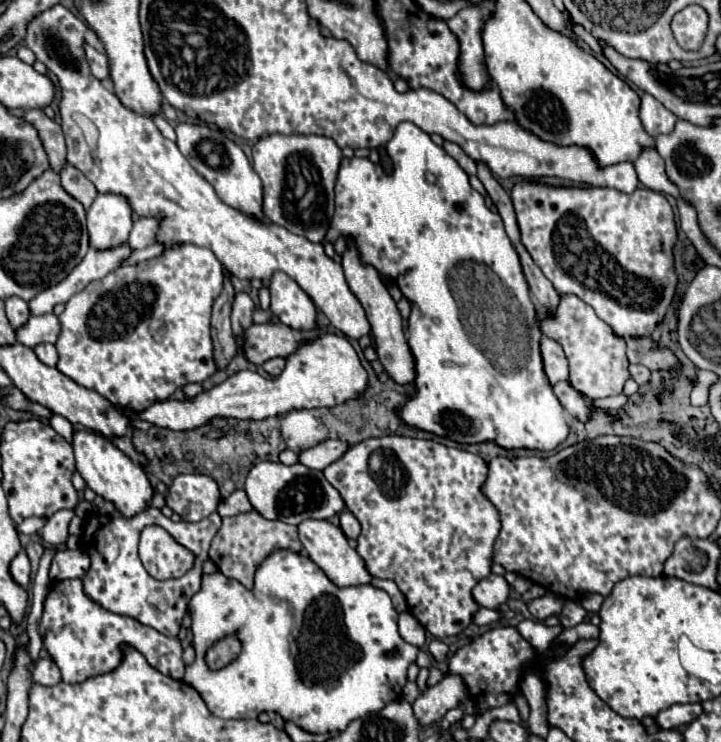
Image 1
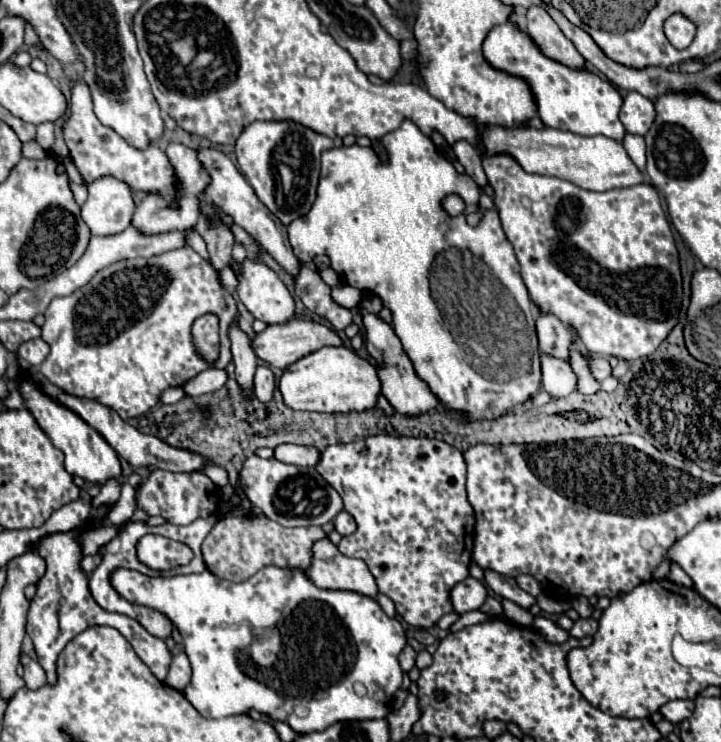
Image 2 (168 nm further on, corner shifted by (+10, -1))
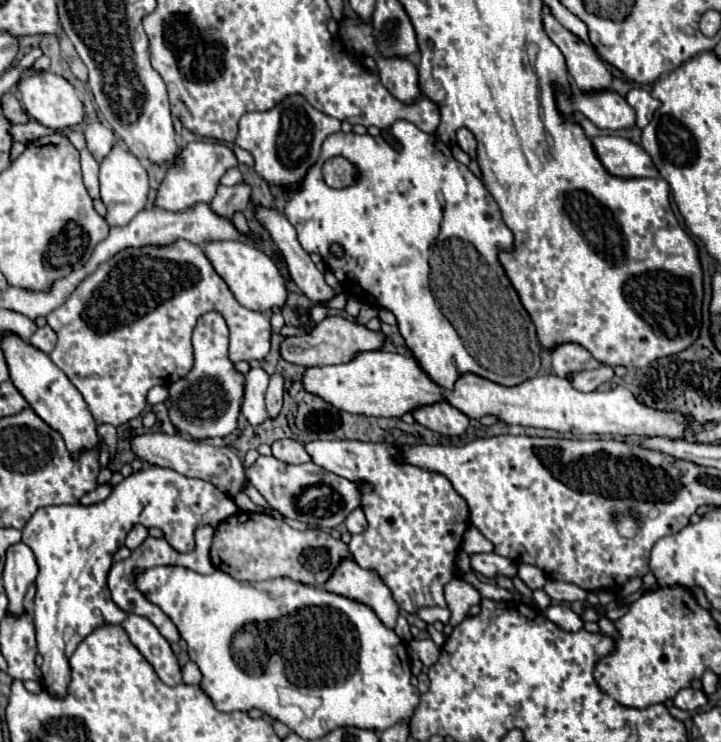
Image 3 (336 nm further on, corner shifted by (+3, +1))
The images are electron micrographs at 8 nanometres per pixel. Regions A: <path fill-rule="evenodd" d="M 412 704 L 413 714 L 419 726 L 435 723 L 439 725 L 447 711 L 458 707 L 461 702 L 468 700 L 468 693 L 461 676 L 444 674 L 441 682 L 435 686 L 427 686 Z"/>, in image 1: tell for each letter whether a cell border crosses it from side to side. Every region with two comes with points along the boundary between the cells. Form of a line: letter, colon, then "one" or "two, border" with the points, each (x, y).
A: one

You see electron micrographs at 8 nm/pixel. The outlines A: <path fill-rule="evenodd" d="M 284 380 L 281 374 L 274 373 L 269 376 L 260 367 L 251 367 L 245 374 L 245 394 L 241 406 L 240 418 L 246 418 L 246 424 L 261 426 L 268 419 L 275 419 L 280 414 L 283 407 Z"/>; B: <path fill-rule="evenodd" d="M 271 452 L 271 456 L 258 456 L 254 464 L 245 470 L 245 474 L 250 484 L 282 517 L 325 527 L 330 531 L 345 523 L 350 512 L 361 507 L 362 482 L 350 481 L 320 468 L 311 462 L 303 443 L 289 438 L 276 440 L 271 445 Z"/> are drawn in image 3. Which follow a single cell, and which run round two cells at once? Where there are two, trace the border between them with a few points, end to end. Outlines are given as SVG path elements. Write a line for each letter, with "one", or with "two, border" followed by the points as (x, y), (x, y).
A: two, border (269, 376), (264, 394), (265, 410), (269, 418)
B: two, border (271, 456), (273, 455), (282, 461), (293, 464), (310, 461)

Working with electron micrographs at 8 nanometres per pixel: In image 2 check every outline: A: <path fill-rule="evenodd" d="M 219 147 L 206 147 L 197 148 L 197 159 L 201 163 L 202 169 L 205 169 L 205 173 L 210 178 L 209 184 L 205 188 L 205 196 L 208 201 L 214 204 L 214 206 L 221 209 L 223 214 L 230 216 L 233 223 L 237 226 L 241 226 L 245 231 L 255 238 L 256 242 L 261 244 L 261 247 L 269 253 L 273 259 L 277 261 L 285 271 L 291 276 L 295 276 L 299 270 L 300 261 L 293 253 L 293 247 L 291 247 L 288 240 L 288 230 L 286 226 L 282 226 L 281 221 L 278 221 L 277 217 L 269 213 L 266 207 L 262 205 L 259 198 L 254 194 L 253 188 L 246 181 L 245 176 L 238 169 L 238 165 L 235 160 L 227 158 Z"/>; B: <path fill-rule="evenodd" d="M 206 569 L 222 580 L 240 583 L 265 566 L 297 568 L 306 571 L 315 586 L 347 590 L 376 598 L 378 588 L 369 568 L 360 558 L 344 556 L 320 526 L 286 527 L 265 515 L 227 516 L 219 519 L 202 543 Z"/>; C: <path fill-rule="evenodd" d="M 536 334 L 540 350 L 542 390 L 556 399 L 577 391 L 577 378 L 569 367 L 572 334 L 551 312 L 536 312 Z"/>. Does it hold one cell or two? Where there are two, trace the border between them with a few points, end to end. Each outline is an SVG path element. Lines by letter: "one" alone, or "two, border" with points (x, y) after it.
A: one
B: two, border (326, 535), (320, 537), (311, 546), (311, 557), (306, 570)
C: two, border (540, 353), (551, 353), (567, 361)

